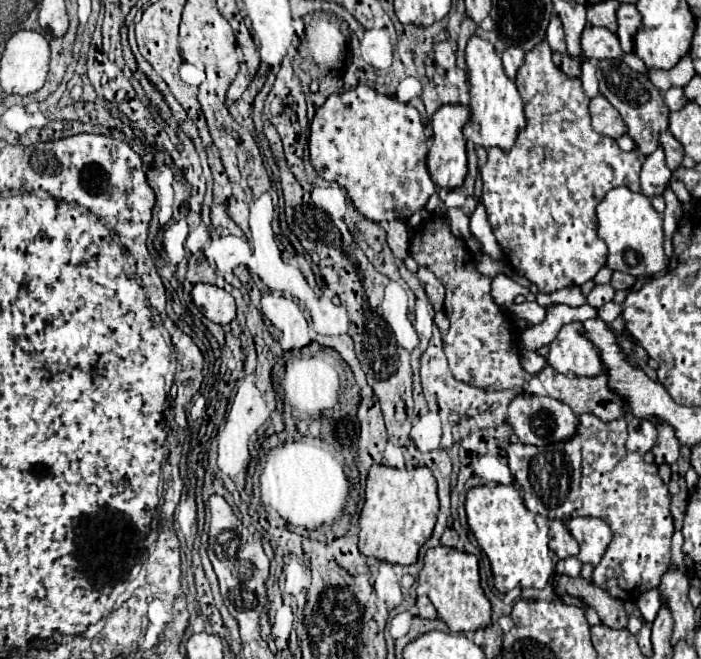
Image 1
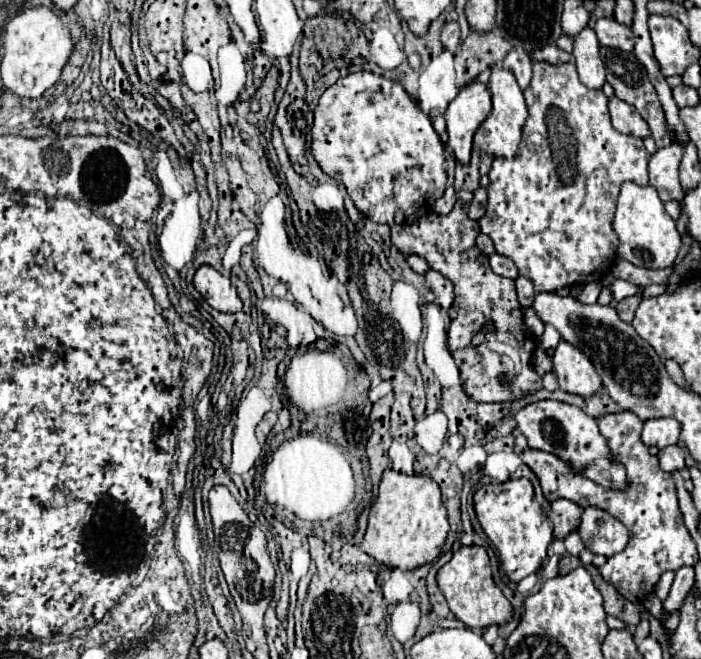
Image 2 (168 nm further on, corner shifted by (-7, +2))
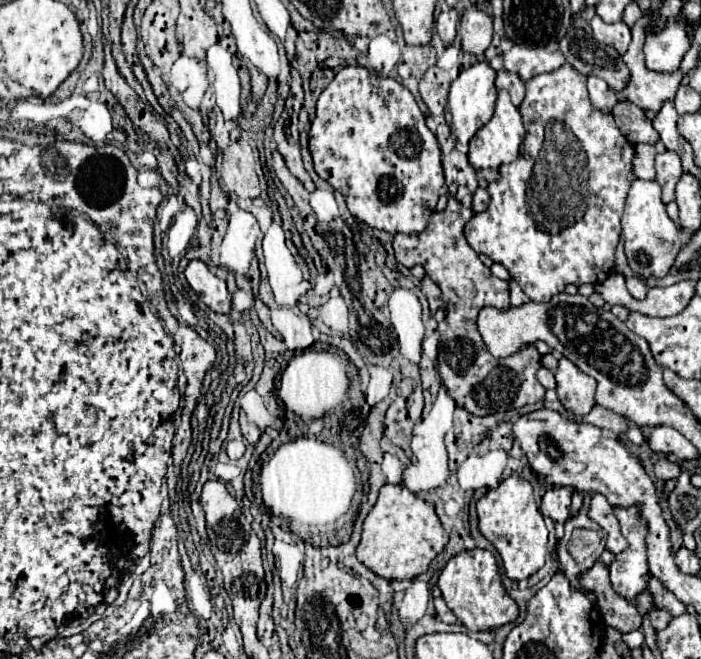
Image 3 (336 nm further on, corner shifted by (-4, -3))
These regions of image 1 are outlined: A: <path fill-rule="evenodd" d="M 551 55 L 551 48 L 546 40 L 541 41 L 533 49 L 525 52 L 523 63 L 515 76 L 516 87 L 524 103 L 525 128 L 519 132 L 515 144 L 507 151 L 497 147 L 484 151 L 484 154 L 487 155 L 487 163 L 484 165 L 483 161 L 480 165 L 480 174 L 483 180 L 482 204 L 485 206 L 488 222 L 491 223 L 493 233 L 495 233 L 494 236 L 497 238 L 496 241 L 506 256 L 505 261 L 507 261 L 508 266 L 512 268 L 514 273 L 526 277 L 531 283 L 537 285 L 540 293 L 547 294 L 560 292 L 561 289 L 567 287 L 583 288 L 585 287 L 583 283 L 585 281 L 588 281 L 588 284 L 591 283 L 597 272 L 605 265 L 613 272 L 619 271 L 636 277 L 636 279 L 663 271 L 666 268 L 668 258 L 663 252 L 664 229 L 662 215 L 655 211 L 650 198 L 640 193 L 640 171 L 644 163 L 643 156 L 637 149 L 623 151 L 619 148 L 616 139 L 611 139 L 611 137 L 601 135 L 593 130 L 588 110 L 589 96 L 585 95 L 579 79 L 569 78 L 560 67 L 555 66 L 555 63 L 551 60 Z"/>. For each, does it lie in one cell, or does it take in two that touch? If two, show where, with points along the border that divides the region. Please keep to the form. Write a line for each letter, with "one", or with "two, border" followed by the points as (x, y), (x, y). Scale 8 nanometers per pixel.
A: two, border (639, 193), (626, 186), (616, 186), (595, 207), (596, 234), (607, 248), (606, 264)

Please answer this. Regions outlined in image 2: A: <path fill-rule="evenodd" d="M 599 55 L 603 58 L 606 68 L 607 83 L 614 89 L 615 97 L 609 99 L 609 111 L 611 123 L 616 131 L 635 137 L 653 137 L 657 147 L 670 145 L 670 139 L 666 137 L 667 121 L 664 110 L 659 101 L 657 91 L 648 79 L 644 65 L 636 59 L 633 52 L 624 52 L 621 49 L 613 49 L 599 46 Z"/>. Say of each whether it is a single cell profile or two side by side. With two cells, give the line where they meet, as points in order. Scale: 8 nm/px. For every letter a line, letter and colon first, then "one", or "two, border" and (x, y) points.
A: two, border (615, 96), (625, 100), (636, 109), (647, 124), (651, 136)

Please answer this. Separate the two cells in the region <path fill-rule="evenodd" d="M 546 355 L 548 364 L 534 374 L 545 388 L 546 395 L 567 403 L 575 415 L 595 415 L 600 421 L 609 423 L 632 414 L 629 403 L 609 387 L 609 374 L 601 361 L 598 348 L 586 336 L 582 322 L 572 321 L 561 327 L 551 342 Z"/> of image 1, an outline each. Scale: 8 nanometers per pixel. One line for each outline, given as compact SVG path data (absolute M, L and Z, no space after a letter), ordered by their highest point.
M572 321L563 325L548 346L548 365L563 375L593 377L605 370L601 353L586 336L582 322Z
M545 364L545 367L534 374L534 376L543 384L546 395L567 403L575 415L595 415L600 421L609 423L617 419L626 418L632 414L629 403L621 395L618 395L614 389L609 387L609 374L606 370L593 377L575 377L563 375L555 371L550 365Z

